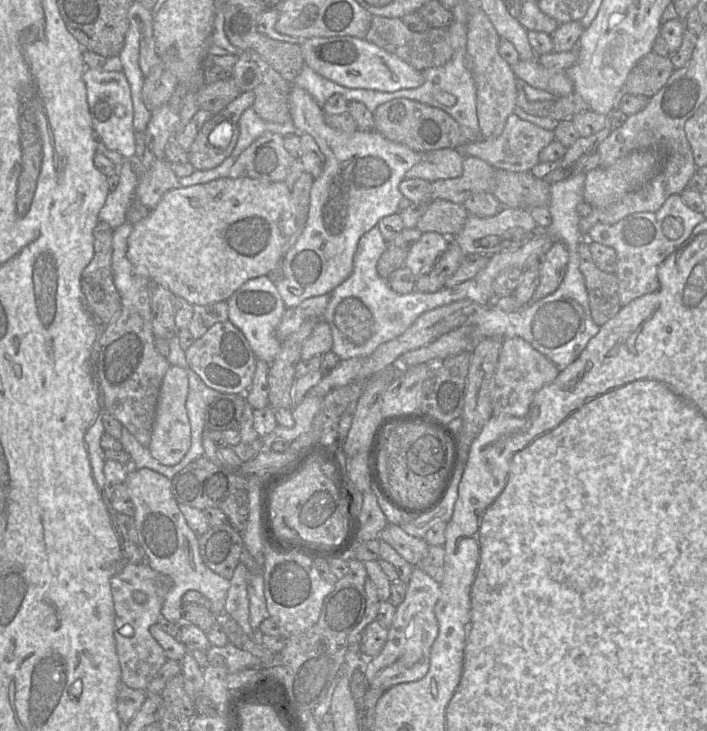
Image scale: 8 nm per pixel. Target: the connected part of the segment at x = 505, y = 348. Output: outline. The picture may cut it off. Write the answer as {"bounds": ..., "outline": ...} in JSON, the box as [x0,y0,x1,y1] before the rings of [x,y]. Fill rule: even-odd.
{"bounds":[492,337,559,417],"outline":[[[520,337],[504,338],[492,378],[493,415],[524,417],[528,413],[536,393],[553,382],[559,373],[559,369],[549,358],[534,349],[524,339]]]}

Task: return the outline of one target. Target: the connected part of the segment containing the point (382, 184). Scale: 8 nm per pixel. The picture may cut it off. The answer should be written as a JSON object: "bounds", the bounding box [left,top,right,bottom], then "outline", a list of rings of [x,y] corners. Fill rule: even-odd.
{"bounds":[274,85,422,308],"outline":[[[292,85],[289,100],[291,120],[297,132],[312,136],[326,158],[322,174],[311,187],[305,227],[295,244],[283,255],[274,274],[274,284],[285,307],[294,308],[305,299],[330,294],[350,276],[362,235],[378,226],[383,217],[400,212],[400,202],[404,196],[399,184],[405,179],[406,172],[422,159],[422,153],[385,138],[377,130],[356,130],[352,133],[334,130],[325,123],[322,107],[307,91],[297,86]]]}

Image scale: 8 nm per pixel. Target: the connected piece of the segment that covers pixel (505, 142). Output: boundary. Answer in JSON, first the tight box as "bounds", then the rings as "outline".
{"bounds":[461,113,554,172],"outline":[[[512,113],[508,117],[504,130],[499,136],[488,139],[479,137],[472,142],[466,143],[461,147],[461,150],[465,156],[478,157],[496,169],[513,172],[529,172],[540,162],[540,152],[554,139],[553,131],[523,120],[515,113]]]}

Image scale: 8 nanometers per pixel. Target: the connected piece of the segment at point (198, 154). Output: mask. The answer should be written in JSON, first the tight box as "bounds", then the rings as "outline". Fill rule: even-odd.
{"bounds":[188,114,238,171],"outline":[[[214,114],[204,123],[188,150],[189,162],[193,165],[195,170],[204,171],[213,169],[231,155],[238,138],[238,123],[234,124],[221,114]],[[224,122],[230,124],[231,136],[224,144],[214,146],[209,141],[209,135],[217,125]]]}

